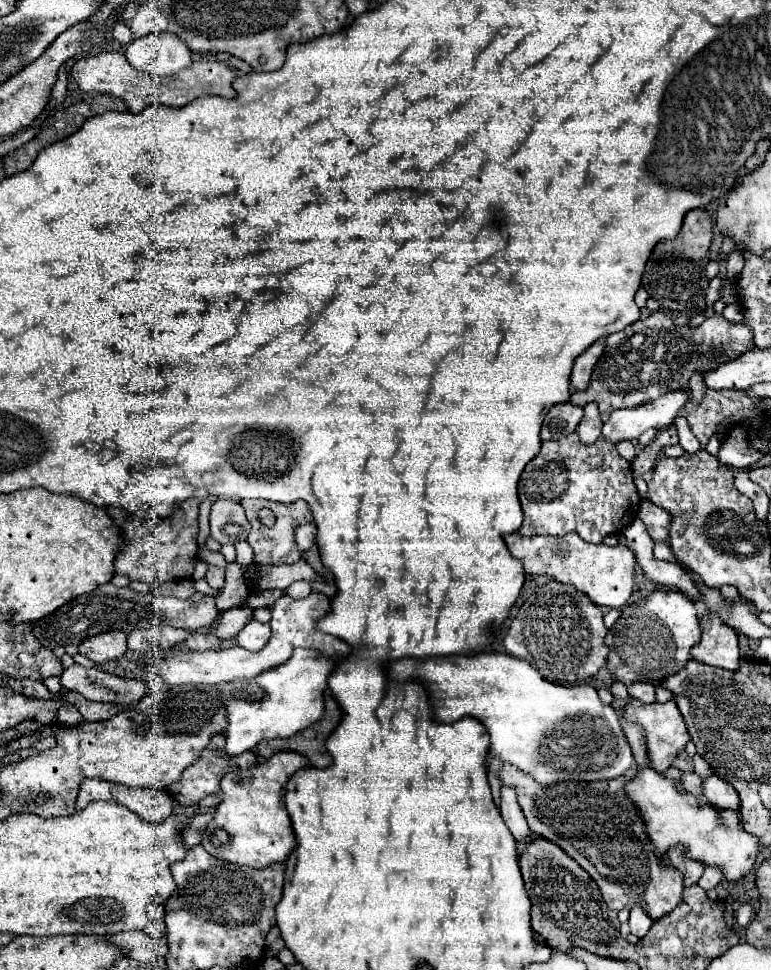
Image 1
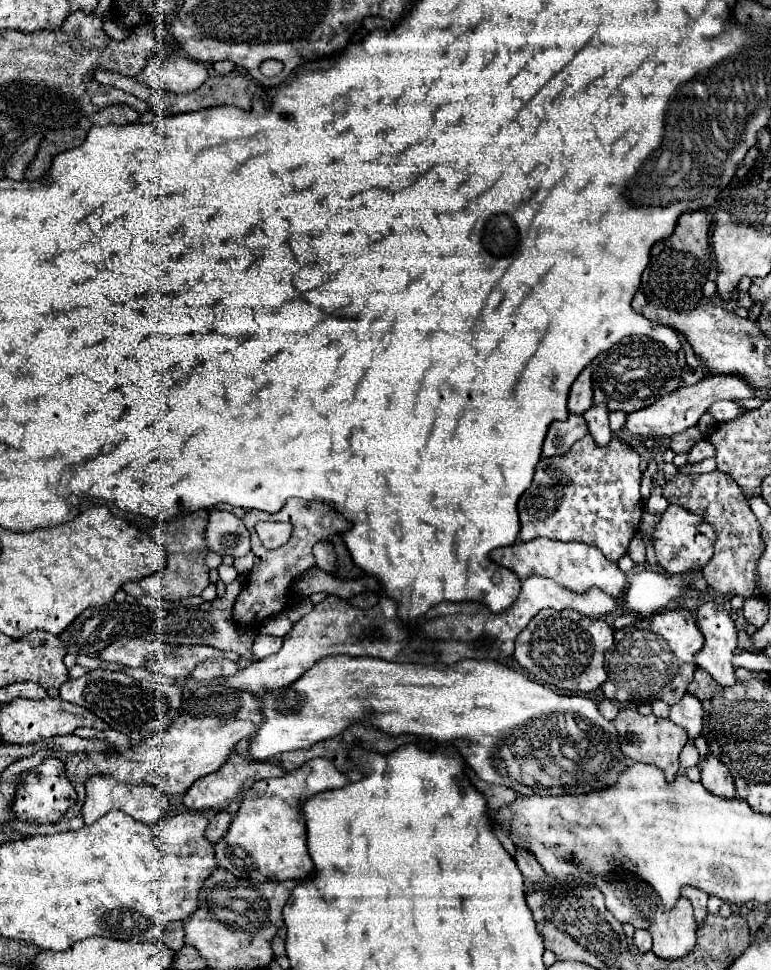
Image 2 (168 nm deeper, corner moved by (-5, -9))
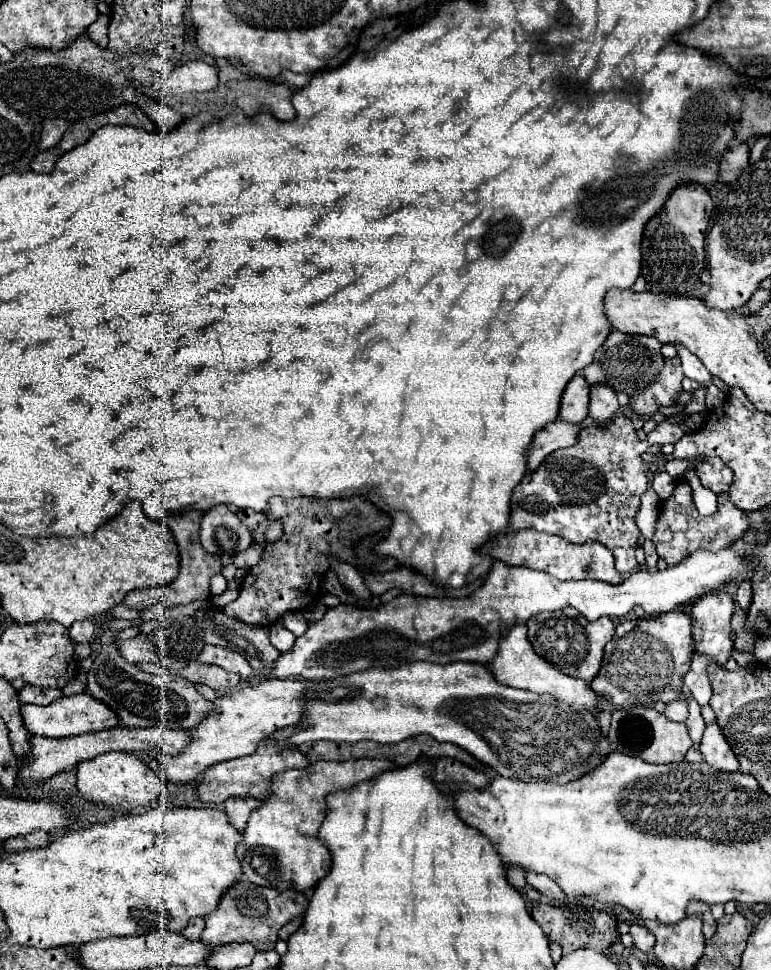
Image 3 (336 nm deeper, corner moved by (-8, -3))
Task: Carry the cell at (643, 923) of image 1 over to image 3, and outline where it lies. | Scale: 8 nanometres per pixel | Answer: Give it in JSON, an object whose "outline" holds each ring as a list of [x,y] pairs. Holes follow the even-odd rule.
{"outline":[[[632,925],[630,927],[630,935],[634,937],[634,945],[642,951],[642,953],[650,953],[654,947],[654,935],[642,927],[642,925]]]}

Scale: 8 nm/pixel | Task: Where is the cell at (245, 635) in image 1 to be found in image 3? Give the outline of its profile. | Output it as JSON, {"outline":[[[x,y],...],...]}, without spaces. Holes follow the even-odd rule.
{"outline":[[[272,625],[272,627],[270,627],[270,643],[272,643],[280,653],[292,649],[294,641],[296,641],[296,637],[294,637],[288,629],[284,629],[282,625]]]}

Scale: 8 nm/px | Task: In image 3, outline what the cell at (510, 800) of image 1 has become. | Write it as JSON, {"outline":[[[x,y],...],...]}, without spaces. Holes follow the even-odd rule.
{"outline":[[[526,873],[526,881],[528,881],[528,885],[532,885],[534,889],[538,889],[540,893],[548,895],[548,897],[550,897],[550,899],[554,899],[554,901],[562,901],[562,899],[564,899],[562,889],[560,889],[560,887],[558,887],[550,877],[546,877],[546,875]]]}

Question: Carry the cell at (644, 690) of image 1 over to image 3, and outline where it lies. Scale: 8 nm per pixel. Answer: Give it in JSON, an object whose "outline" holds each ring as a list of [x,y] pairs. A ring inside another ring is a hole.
{"outline":[[[686,699],[682,701],[674,701],[674,703],[668,703],[666,709],[664,709],[664,715],[672,721],[684,721],[688,717],[688,707],[686,707]]]}

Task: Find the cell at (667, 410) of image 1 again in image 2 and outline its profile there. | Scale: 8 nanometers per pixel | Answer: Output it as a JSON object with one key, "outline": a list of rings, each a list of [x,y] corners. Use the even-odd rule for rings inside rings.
{"outline":[[[705,375],[697,385],[679,387],[673,393],[669,393],[667,397],[661,397],[659,401],[655,401],[653,405],[639,409],[635,413],[629,413],[625,431],[629,431],[631,435],[641,435],[641,437],[671,437],[675,433],[681,433],[681,431],[697,425],[699,417],[707,411],[707,407],[721,399],[731,399],[731,401],[751,399],[751,389],[747,389],[747,385],[743,385],[743,381],[739,381],[737,377]]]}

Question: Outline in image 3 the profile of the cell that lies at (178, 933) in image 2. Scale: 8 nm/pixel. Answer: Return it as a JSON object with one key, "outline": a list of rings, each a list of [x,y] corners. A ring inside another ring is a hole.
{"outline":[[[194,917],[194,919],[190,919],[190,923],[188,923],[188,927],[182,931],[182,935],[184,935],[186,939],[190,939],[190,941],[198,941],[202,929],[204,929],[204,919],[202,919],[202,917]]]}

